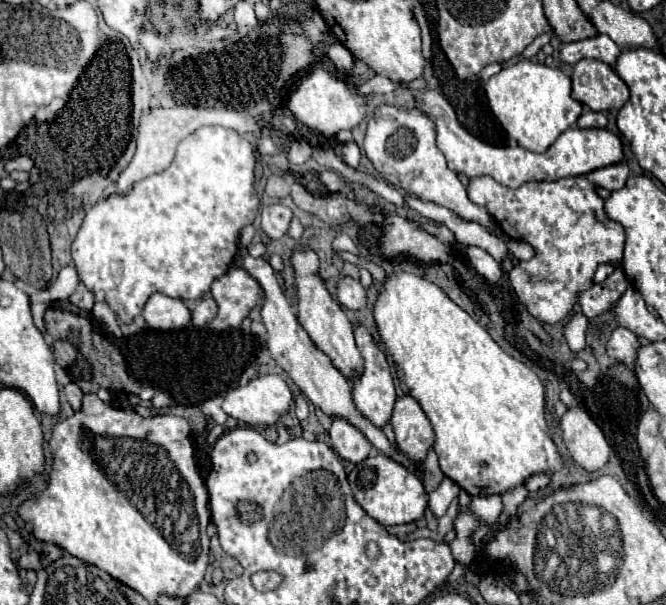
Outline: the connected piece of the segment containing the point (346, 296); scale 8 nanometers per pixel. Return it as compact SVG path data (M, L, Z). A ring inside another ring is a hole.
M345 276L335 286L335 298L347 310L361 310L367 302L367 292L359 284L359 280L353 280L351 276Z

